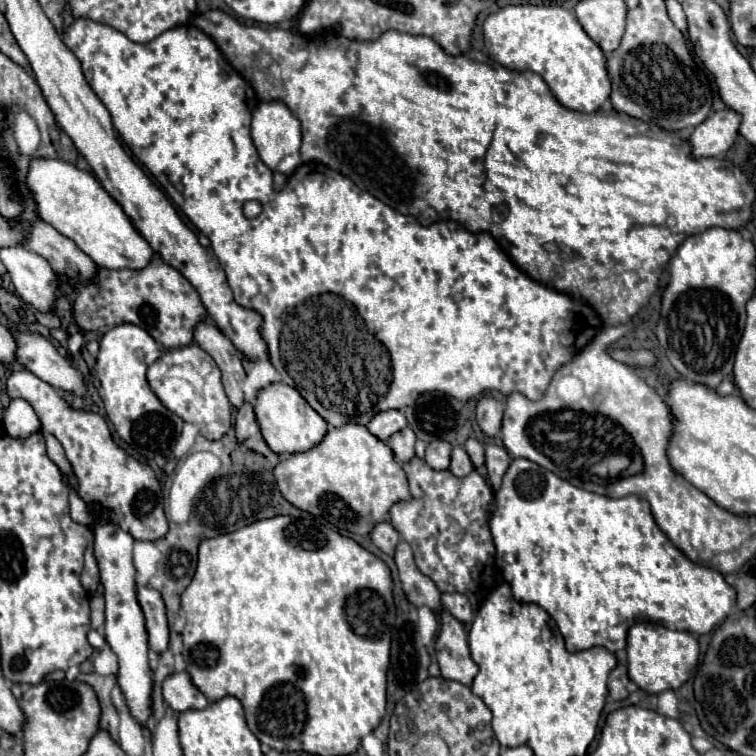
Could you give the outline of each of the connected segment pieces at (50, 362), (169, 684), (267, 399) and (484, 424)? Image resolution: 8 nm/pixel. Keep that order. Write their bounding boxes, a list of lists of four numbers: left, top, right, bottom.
[[9,327,87,397],[163,671,209,713],[253,383,327,453],[477,395,503,437]]

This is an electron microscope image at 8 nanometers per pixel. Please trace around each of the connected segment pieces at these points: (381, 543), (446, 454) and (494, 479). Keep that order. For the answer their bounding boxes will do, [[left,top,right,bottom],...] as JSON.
[[369,521,399,557],[425,441,451,471],[485,443,511,491]]

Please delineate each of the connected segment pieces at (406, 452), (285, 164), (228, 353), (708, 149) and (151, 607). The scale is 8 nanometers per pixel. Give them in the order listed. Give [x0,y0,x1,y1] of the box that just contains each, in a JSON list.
[[387,427,415,463],[251,101,301,175],[195,321,245,407],[689,109,741,157],[137,585,169,653]]

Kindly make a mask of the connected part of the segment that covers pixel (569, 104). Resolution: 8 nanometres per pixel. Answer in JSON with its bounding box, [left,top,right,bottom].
[483,5,611,113]

